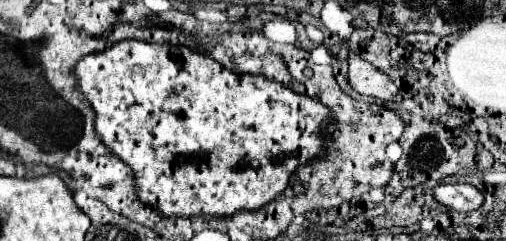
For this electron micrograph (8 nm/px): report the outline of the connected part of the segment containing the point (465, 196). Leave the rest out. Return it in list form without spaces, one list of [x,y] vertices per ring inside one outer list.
[[[456,183],[456,185],[440,185],[434,191],[434,197],[454,209],[454,211],[474,211],[484,203],[482,191],[478,191],[474,185]]]

